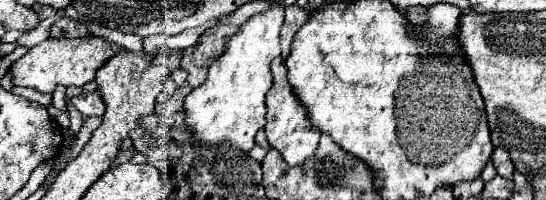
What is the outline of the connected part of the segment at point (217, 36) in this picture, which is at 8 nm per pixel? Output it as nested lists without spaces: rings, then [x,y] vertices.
[[[219,23],[207,29],[198,39],[197,45],[181,53],[181,67],[189,73],[189,85],[199,87],[207,79],[209,65],[225,51],[225,37],[235,33],[238,27]]]

